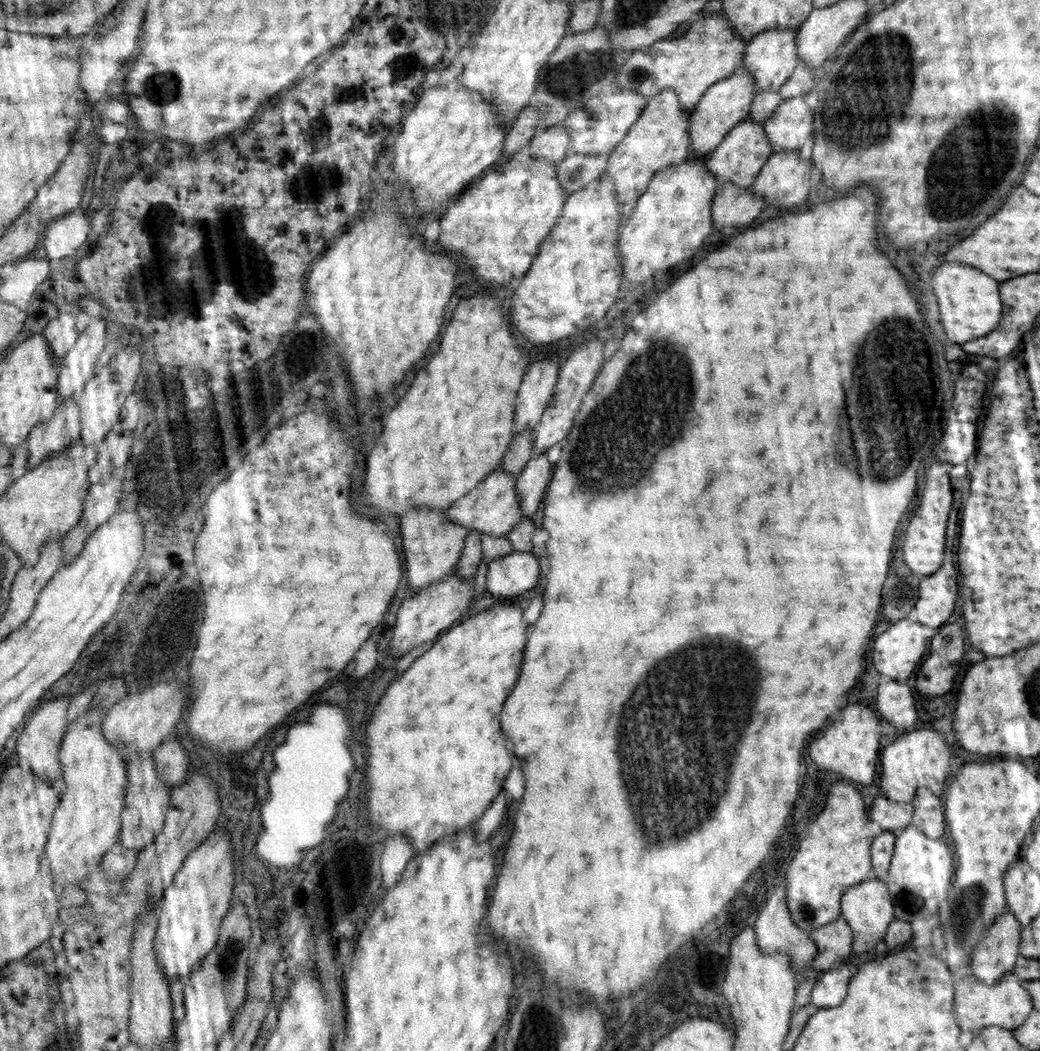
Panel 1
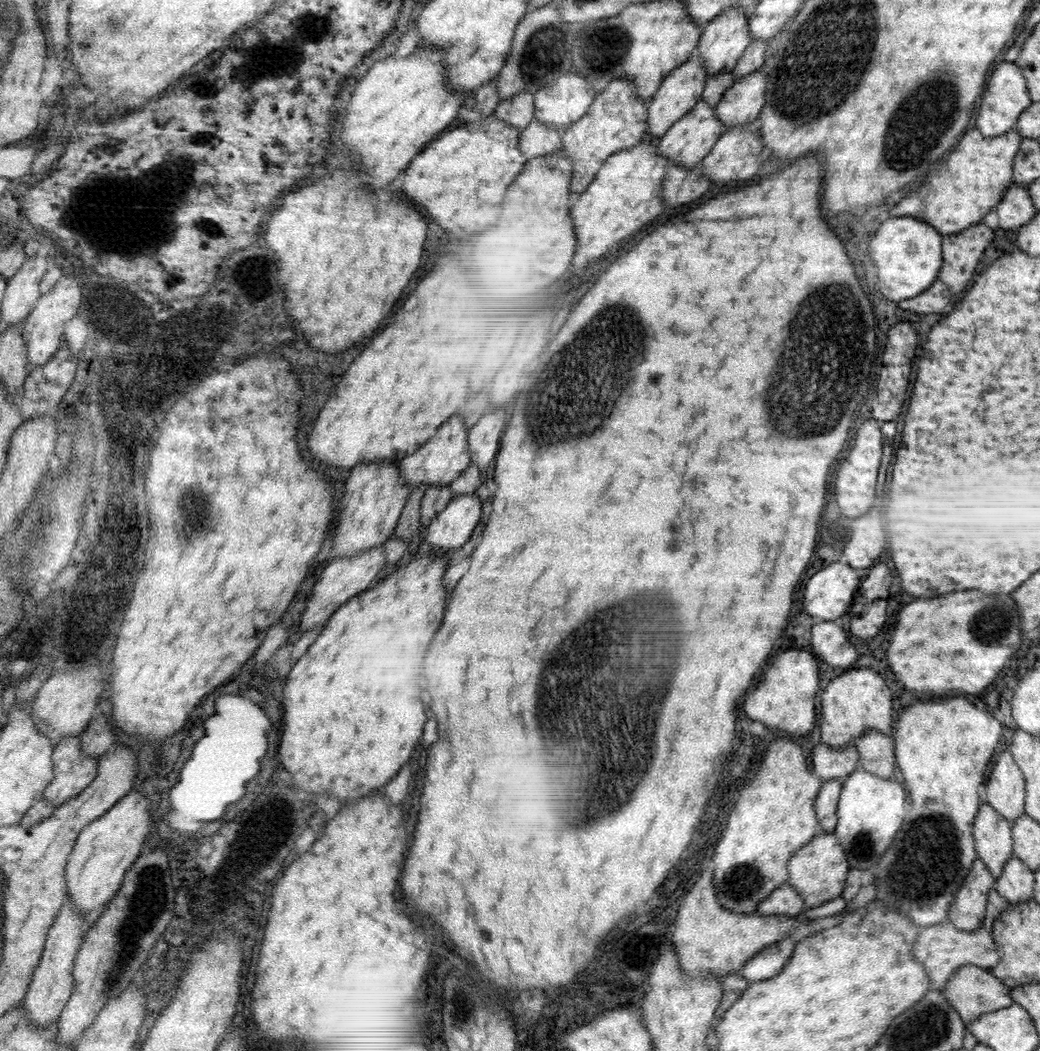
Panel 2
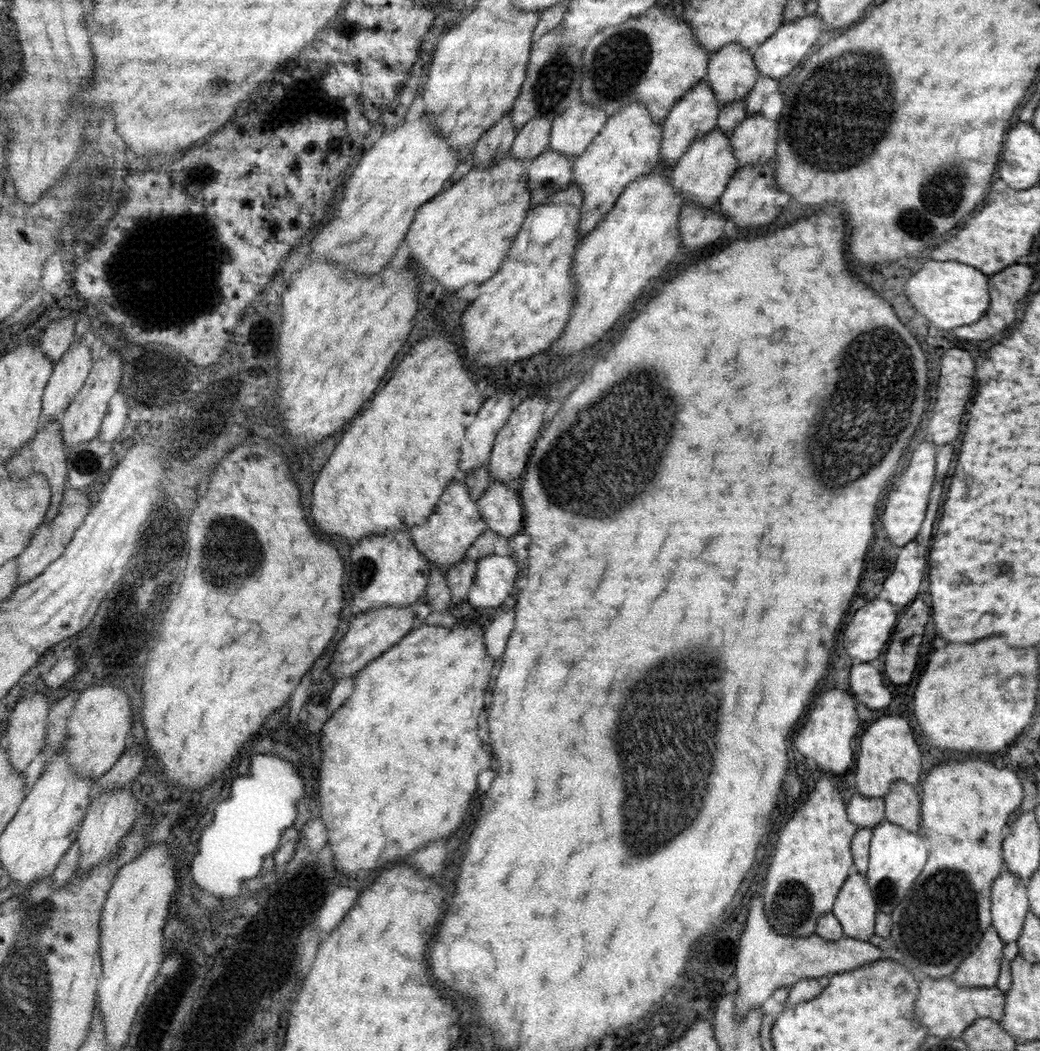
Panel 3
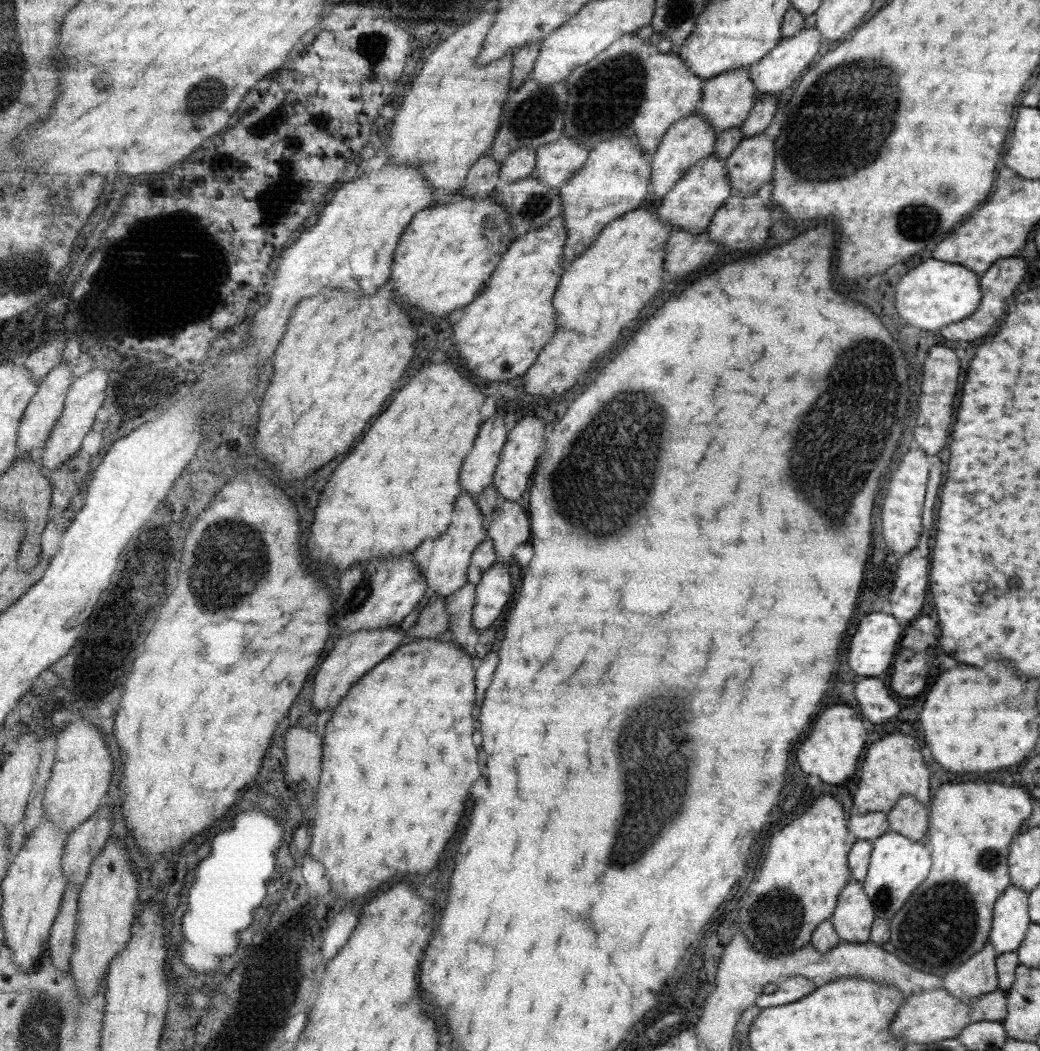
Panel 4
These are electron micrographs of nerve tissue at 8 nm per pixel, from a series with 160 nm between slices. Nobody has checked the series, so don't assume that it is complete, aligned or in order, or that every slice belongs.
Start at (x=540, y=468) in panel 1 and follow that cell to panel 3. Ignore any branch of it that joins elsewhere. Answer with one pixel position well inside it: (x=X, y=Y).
(x=501, y=509)

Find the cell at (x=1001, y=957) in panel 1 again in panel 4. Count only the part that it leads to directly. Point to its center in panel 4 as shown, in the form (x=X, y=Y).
(x=979, y=976)

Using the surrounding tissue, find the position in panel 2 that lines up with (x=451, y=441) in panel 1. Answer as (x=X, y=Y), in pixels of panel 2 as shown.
(x=427, y=367)

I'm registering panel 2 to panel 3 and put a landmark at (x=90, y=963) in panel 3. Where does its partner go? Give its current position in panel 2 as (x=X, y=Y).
(x=45, y=912)

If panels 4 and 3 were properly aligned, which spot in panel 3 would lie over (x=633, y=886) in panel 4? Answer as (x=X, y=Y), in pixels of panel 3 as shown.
(x=645, y=887)

